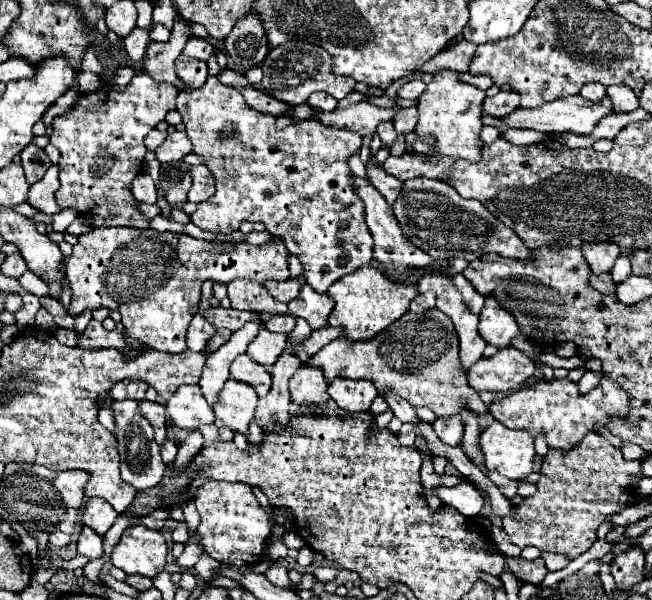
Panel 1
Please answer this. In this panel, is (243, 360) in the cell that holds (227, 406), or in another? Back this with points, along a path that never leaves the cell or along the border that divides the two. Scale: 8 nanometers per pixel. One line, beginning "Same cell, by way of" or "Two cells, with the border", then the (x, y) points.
Two cells, with the border (230, 377), (236, 378), (241, 382), (246, 382), (249, 386), (252, 386), (252, 389), (255, 389), (257, 396), (260, 397)

